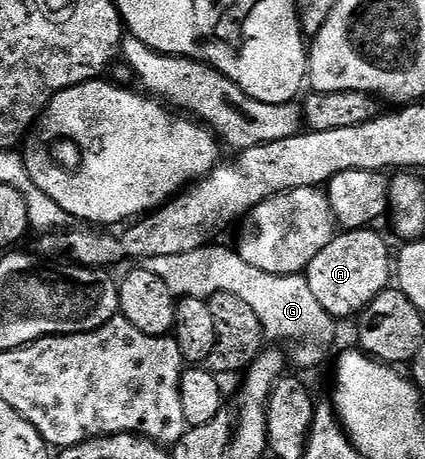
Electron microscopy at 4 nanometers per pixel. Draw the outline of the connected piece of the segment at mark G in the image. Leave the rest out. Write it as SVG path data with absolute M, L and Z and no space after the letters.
M208 244L183 255L145 259L139 266L158 275L176 300L182 296L208 300L216 293L234 294L254 311L268 341L275 344L300 342L293 356L291 354L292 363L294 360L301 368L313 368L321 363L337 338L338 321L316 301L305 276L268 274L256 269L238 251L215 245Z

